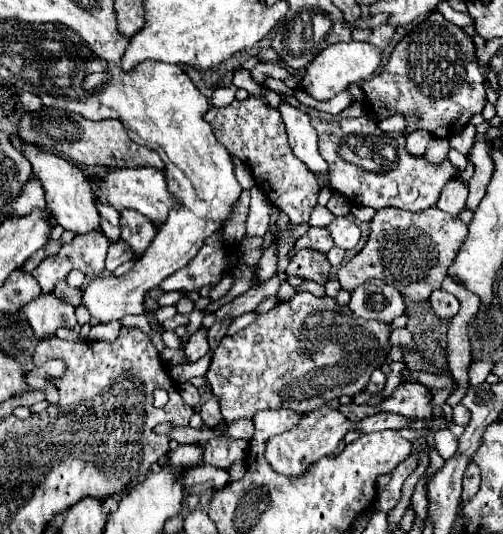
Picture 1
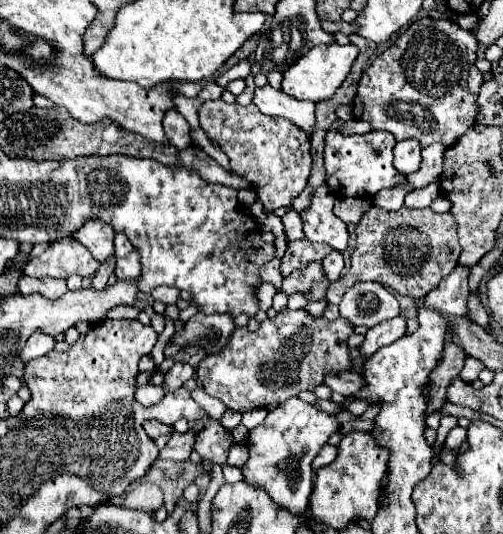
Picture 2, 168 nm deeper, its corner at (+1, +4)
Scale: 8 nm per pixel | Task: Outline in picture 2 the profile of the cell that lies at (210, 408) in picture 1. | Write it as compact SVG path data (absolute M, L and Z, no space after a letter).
M189 428L187 432L179 434L173 432L167 446L159 452L159 458L169 458L169 460L189 460L191 452L193 452L193 444L197 440L197 430Z

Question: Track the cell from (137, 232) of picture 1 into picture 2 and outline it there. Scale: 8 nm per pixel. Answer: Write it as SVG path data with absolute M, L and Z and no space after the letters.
M133 248L133 252L127 254L123 260L117 260L115 274L117 278L137 278L141 274L141 258L137 248Z

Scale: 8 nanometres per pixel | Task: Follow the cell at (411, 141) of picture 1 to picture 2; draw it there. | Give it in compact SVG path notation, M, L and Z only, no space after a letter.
M419 140L397 142L393 154L395 154L393 166L399 172L411 174L411 172L415 172L419 168L419 162L421 162L421 144L419 144Z

